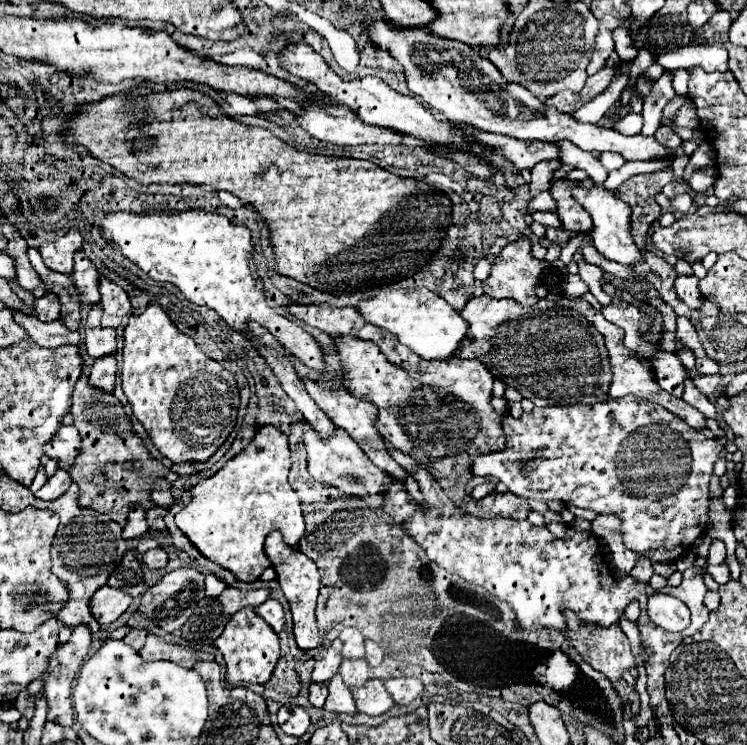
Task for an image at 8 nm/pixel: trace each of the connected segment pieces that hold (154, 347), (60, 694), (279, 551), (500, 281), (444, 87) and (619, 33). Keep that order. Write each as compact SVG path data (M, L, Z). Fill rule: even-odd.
M160 305L130 317L122 357L124 395L160 455L172 463L208 461L236 425L240 395L234 375L206 357L192 337L180 333Z
M78 625L76 629L72 629L72 637L66 645L60 645L50 661L50 667L44 671L44 677L46 677L46 683L42 687L42 693L44 697L48 697L48 719L50 721L56 721L64 727L70 727L72 725L72 717L74 717L74 707L72 707L72 681L76 677L76 673L80 671L86 655L88 655L88 647L90 647L90 641L92 641L92 635L90 635L90 629L86 625Z
M272 531L268 537L266 537L266 545L264 545L264 553L266 557L270 559L274 571L276 571L276 577L278 577L278 583L282 587L282 593L290 605L290 611L292 611L292 621L294 621L294 637L296 637L296 645L302 649L302 651L308 651L308 649L314 649L320 645L320 635L318 635L318 627L316 627L316 615L314 615L314 609L316 609L316 599L318 599L318 591L320 591L320 573L318 573L318 567L300 551L284 545L282 541L282 535L278 531Z
M522 237L516 243L506 245L502 249L502 253L496 257L496 261L492 263L490 277L482 283L484 293L496 299L515 298L515 301L521 303L524 307L532 307L534 303L538 303L534 287L540 283L540 277L542 277L542 271L546 269L546 263L548 261L538 261L538 259L532 257L530 239Z
M364 17L366 33L378 49L390 53L396 61L402 63L408 89L418 95L426 105L446 115L450 123L456 125L472 125L480 131L510 135L516 139L538 139L538 141L560 141L568 139L582 151L604 153L614 151L622 155L626 161L654 161L654 159L674 159L674 149L666 149L654 137L638 135L622 135L616 129L604 129L592 123L580 123L568 113L560 113L558 109L548 107L534 93L516 85L512 81L504 81L500 71L480 53L476 53L470 45L460 41L442 39L426 29L400 29L394 27L390 19L384 17Z
M632 15L626 20L626 23L622 27L614 30L613 39L615 42L615 52L618 55L619 60L633 61L638 55L638 49L633 45L631 40L629 29L634 21Z

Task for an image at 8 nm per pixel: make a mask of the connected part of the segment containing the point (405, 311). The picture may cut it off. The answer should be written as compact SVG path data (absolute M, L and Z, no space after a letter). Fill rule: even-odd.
M412 287L412 289L394 289L382 291L380 295L360 301L358 307L360 315L392 335L400 339L402 345L410 347L422 359L450 359L454 355L456 345L468 331L468 323L460 317L456 309L452 309L440 295L432 293L426 287Z

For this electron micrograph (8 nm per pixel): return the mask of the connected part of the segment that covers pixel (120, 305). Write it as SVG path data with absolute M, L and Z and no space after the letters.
M106 277L100 279L100 295L102 295L102 327L120 327L122 317L130 311L130 299L128 295Z

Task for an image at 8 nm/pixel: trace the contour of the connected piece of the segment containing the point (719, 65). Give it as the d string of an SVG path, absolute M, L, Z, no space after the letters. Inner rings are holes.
M688 45L676 51L664 53L656 57L664 69L690 69L702 67L704 71L728 71L728 53L724 47L710 47L710 45Z

